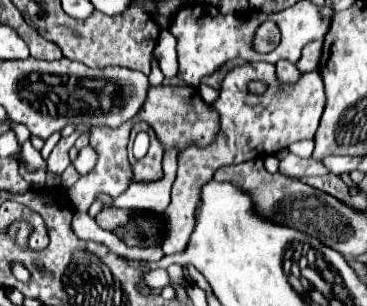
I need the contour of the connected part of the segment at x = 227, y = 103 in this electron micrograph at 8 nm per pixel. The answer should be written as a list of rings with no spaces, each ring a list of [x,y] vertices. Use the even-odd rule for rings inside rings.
[[[243,63],[233,67],[219,89],[219,97],[211,107],[219,113],[219,133],[207,147],[195,147],[189,145],[179,153],[179,169],[177,177],[173,181],[171,189],[171,203],[165,209],[165,221],[167,221],[167,235],[163,243],[163,253],[171,255],[181,249],[185,249],[189,235],[195,227],[195,207],[197,207],[197,195],[199,187],[205,185],[205,181],[211,181],[213,173],[219,167],[225,165],[237,165],[251,159],[259,159],[269,153],[279,153],[281,149],[287,149],[291,143],[301,139],[313,139],[319,119],[323,115],[323,105],[327,101],[323,79],[319,77],[319,71],[301,73],[303,77],[297,83],[281,85],[277,81],[275,65],[271,63]],[[259,79],[263,83],[269,83],[269,89],[263,95],[253,95],[247,89],[247,83]]]

